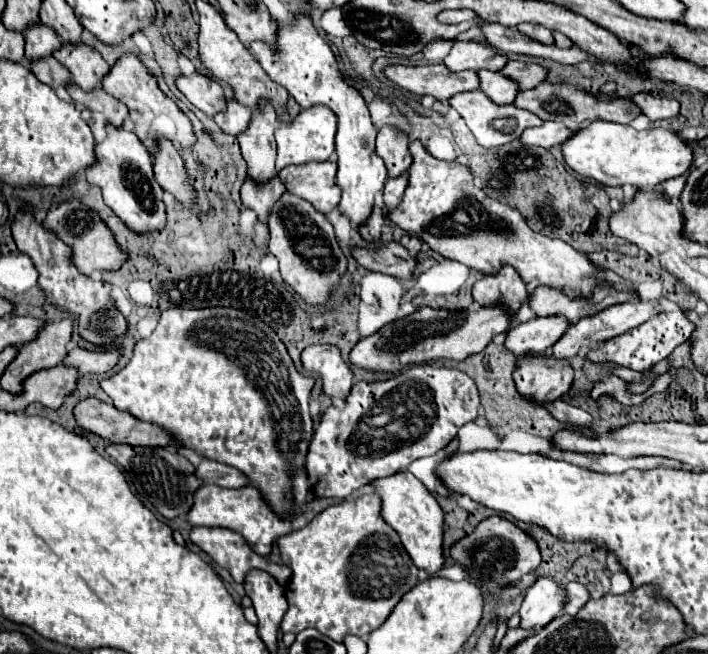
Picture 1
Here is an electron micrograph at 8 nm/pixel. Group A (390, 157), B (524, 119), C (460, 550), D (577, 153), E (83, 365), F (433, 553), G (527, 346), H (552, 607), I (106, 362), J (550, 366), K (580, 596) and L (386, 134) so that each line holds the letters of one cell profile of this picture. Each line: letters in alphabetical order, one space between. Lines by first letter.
A L
B
C
D
E I
F
G
H
J
K

